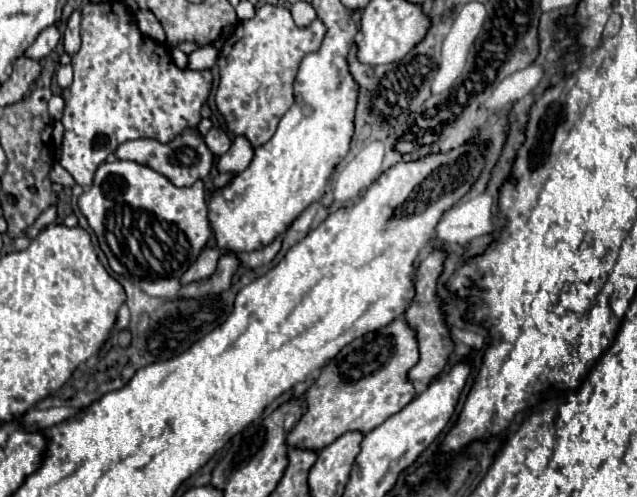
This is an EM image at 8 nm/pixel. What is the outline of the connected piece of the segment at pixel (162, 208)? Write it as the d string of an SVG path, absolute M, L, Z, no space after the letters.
M112 160L98 166L94 184L78 198L82 214L88 218L102 252L108 258L110 268L120 276L130 276L134 282L154 282L162 278L180 278L198 258L200 250L210 238L208 206L204 182L198 180L190 188L174 186L166 176L154 172L148 166L126 160Z

